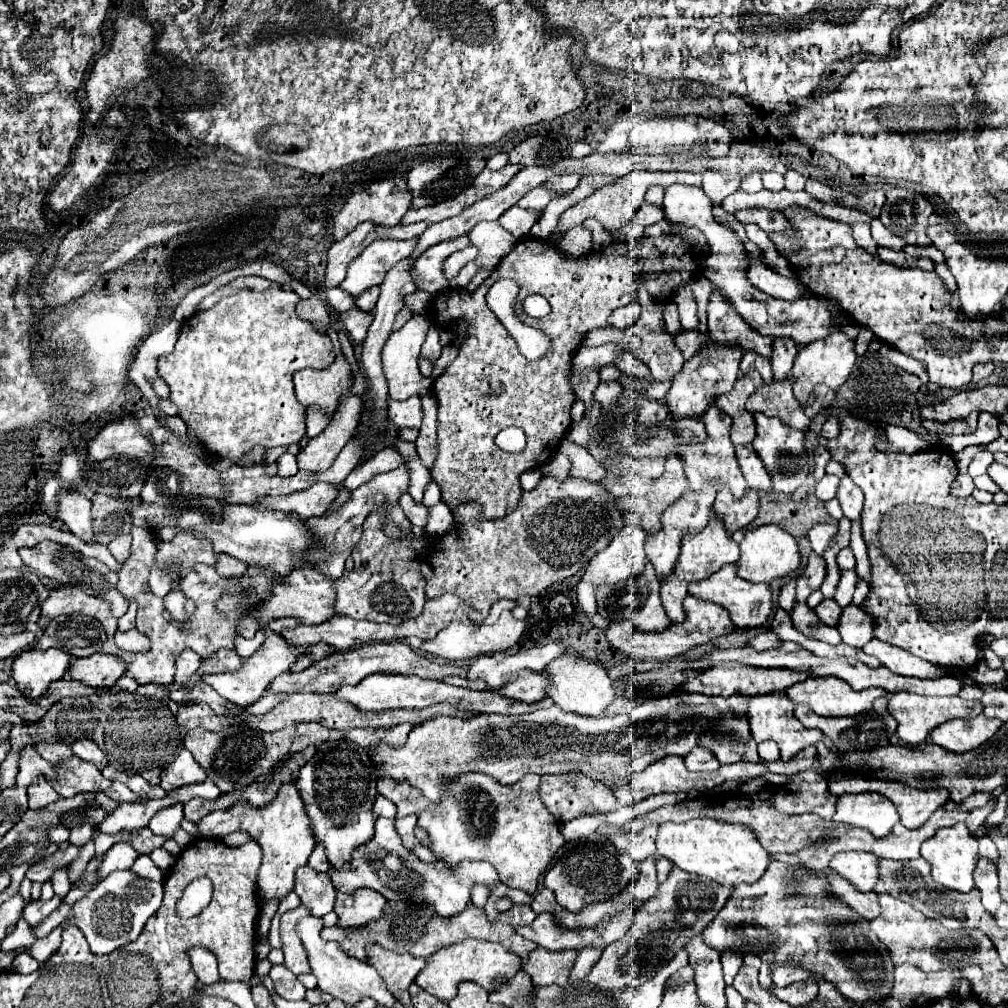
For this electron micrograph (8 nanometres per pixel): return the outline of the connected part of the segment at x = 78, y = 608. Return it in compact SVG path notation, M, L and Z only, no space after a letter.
M71 585L49 589L49 597L41 605L41 615L59 617L59 615L69 615L69 613L85 613L89 617L97 617L101 625L105 627L107 639L109 639L103 643L103 653L117 657L119 649L113 643L113 633L117 631L117 619L111 615L111 609L109 605L105 605L105 601L89 597L81 589L71 587Z

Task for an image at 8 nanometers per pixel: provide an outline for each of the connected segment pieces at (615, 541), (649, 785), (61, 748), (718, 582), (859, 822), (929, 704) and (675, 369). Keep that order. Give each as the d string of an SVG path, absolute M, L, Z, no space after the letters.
M625 513L625 525L611 539L611 543L601 551L595 553L583 573L583 581L593 585L603 583L619 583L625 581L645 567L645 543L647 533L641 527L641 521L635 513Z
M671 755L651 763L645 771L637 773L629 781L629 793L615 793L621 805L633 805L657 793L677 793L683 787L683 775L687 773L683 757Z
M37 743L35 749L49 763L61 763L63 759L73 755L69 745L65 745L65 743Z
M723 565L717 573L705 577L701 581L689 583L689 587L687 587L689 595L725 607L729 611L729 617L731 617L733 625L737 625L741 629L759 627L771 615L771 591L765 583L751 583L751 581L745 581L745 579L739 579L735 575L735 571L737 571L735 565Z
M845 793L839 797L833 815L833 823L867 827L875 837L889 835L897 821L897 809L881 793Z
M895 693L889 701L889 713L897 719L897 735L901 741L909 745L919 745L929 737L929 729L935 729L937 725L955 719L955 717L975 717L983 711L981 701L967 701L961 697L921 697L921 695L911 695L911 693Z
M645 289L637 291L637 303L641 305L641 315L629 329L621 331L621 329L614 326L593 329L593 331L589 331L585 335L583 345L595 347L595 345L603 345L603 343L621 343L621 347L625 351L633 353L639 361L643 361L649 367L649 371L651 371L651 375L655 379L659 379L659 381L673 379L673 375L681 371L681 365L685 363L685 359L683 359L681 351L677 349L677 345L673 341L673 335L669 333L669 329L667 329L667 325L663 321L663 307L665 305L661 305L657 299L653 299Z

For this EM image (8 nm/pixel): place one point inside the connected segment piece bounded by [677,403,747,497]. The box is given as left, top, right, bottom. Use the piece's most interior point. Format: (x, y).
(713, 460)

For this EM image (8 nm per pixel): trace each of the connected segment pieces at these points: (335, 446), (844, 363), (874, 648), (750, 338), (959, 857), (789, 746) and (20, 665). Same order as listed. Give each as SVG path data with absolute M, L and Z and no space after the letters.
M359 395L345 397L331 423L325 427L325 431L313 439L301 449L297 455L297 467L301 471L325 471L335 461L337 453L345 447L345 443L353 437L359 417L363 411L363 401Z
M833 325L831 333L823 339L817 339L813 343L807 343L803 347L799 347L799 353L795 357L795 365L793 365L793 377L795 379L809 379L813 385L815 383L825 383L831 389L839 389L839 385L843 385L855 365L855 343L843 333L841 325Z
M871 639L863 651L867 655L877 657L887 669L899 673L899 675L909 675L909 677L939 677L945 675L945 671L925 659L919 659L911 655L905 649L899 649L889 643L881 643L879 639Z
M715 285L709 299L709 331L713 341L723 341L727 345L739 341L745 350L753 350L768 358L771 356L773 337L763 337L751 329L751 325L743 321L733 303L723 297Z
M957 823L953 827L941 829L935 833L935 837L927 839L921 845L921 855L923 859L931 865L931 877L935 883L969 893L973 889L973 869L975 869L975 859L977 859L977 841L973 841L967 823Z
M767 693L767 695L753 695L747 701L747 717L751 725L751 733L757 743L763 743L767 739L773 739L779 745L781 759L789 761L797 751L801 751L807 745L815 745L825 735L819 729L807 729L801 725L801 721L793 715L793 703L783 693Z
M59 649L21 651L13 661L11 677L25 697L41 697L51 681L61 679L73 657Z

